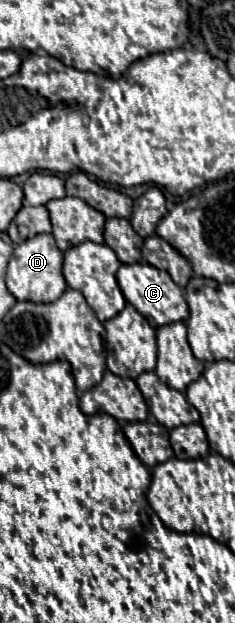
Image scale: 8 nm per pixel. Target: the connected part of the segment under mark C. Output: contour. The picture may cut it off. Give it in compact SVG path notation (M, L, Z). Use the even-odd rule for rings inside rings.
M141 262L121 264L117 270L117 282L125 300L133 304L137 312L141 312L141 316L145 316L155 328L177 322L177 320L181 322L187 320L189 310L187 310L183 290L171 280L171 276L165 270L157 270L151 264L141 264Z

